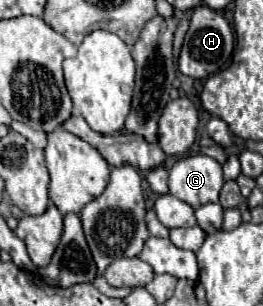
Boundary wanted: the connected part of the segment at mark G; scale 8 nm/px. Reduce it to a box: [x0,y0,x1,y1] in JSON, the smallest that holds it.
[169,153,223,209]

